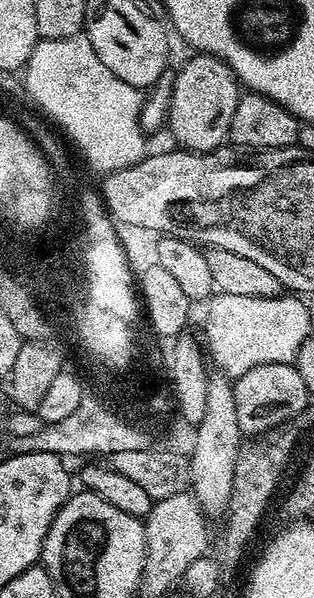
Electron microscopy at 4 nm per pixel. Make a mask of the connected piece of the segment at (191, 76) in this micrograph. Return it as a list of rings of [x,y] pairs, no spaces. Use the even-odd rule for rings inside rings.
[[[192,54],[192,57],[180,68],[180,73],[175,73],[172,81],[172,97],[168,111],[167,131],[172,131],[172,136],[177,140],[181,149],[190,152],[212,152],[221,147],[229,139],[230,118],[234,118],[234,110],[238,106],[242,95],[242,85],[236,75],[216,56]]]

